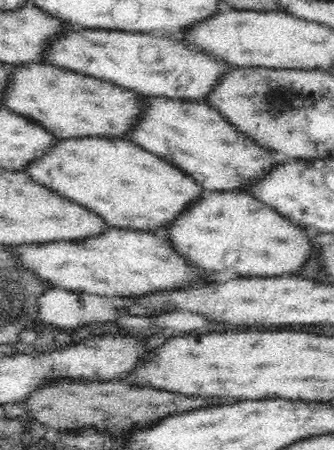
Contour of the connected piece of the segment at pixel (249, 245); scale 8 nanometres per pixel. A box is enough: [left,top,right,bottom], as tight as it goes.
[163,190,317,283]

